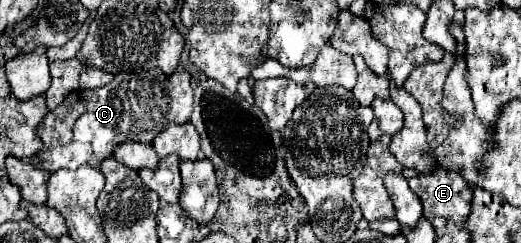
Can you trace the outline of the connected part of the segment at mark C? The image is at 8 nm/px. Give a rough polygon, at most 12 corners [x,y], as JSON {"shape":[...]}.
{"shape":[[121,72],[39,124],[31,164],[99,168],[189,122],[191,74]]}

